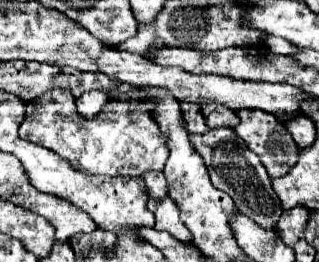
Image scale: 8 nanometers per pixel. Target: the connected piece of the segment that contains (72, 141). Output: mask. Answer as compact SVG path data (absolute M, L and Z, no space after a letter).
M134 87L122 98L109 99L96 119L82 119L76 111L74 97L66 89L50 89L36 101L38 111L30 109L20 125L20 137L54 151L58 157L70 161L74 169L88 175L108 177L136 177L144 171L162 171L168 159L166 137L158 131L152 119L154 101Z

